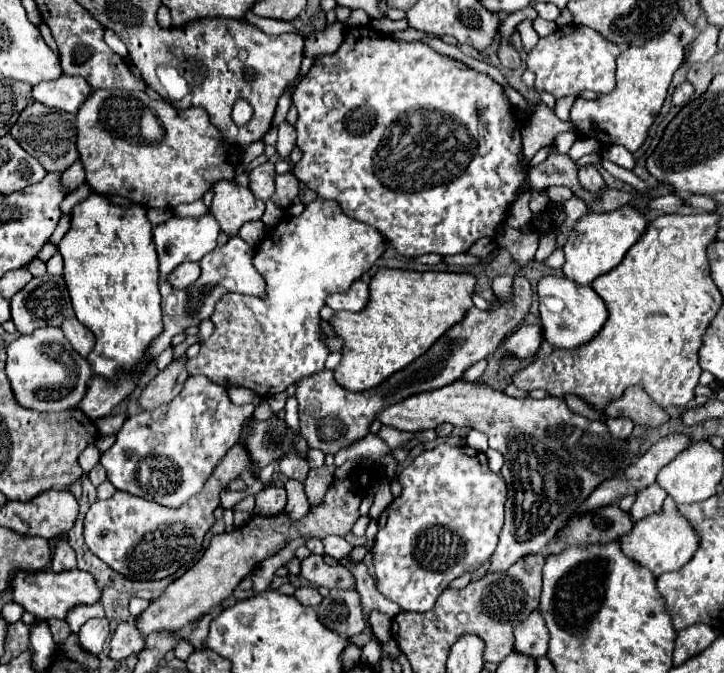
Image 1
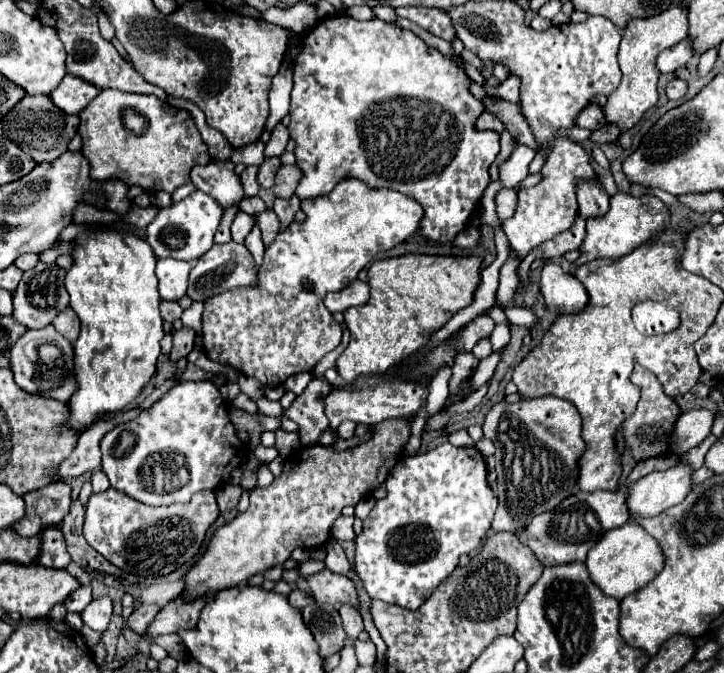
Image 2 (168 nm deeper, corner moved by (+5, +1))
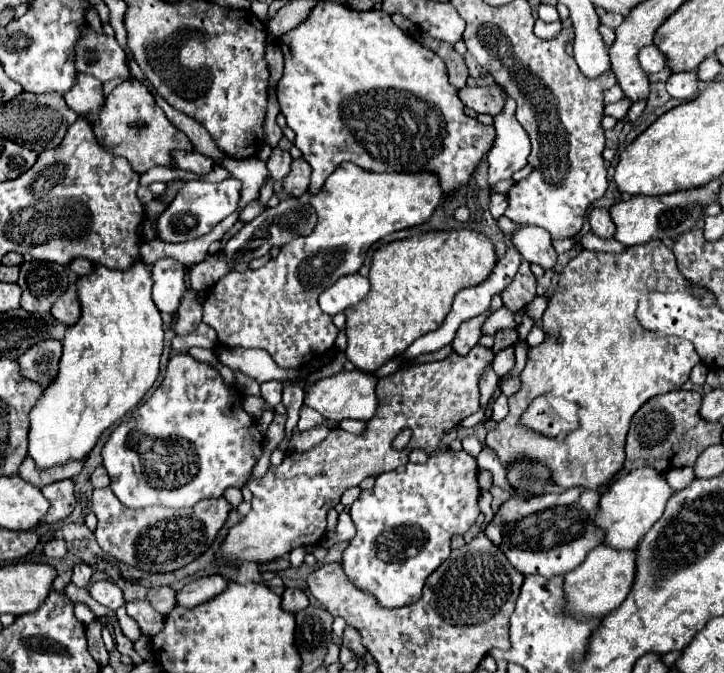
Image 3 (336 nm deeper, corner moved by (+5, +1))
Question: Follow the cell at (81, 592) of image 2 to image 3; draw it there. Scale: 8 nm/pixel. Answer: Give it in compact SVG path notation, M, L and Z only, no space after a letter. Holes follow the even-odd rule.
M78 564L74 566L74 572L72 572L72 584L78 586L78 588L86 588L90 584L90 576L92 576L92 568L86 566L86 564Z

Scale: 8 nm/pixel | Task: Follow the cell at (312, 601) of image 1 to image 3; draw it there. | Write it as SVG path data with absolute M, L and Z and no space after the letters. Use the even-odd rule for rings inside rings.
M286 588L282 594L282 608L296 614L308 606L308 596L298 588Z

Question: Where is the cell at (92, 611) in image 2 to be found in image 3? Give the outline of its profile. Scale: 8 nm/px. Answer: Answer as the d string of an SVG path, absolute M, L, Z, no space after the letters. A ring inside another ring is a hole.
M96 582L96 584L92 584L90 586L90 596L94 600L98 600L102 606L110 608L110 610L116 610L118 606L124 604L122 590L112 582Z

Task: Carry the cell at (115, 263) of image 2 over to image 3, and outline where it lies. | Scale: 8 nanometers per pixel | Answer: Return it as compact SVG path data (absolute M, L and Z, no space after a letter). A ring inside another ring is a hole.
M140 260L130 270L110 270L106 266L94 266L88 276L78 276L78 302L82 306L80 320L66 330L62 340L64 352L60 360L60 372L44 390L44 396L30 412L30 448L28 454L40 468L64 464L68 460L82 460L90 454L100 434L120 420L130 408L138 406L142 396L150 390L158 378L158 364L164 348L162 316L152 300L152 274Z

